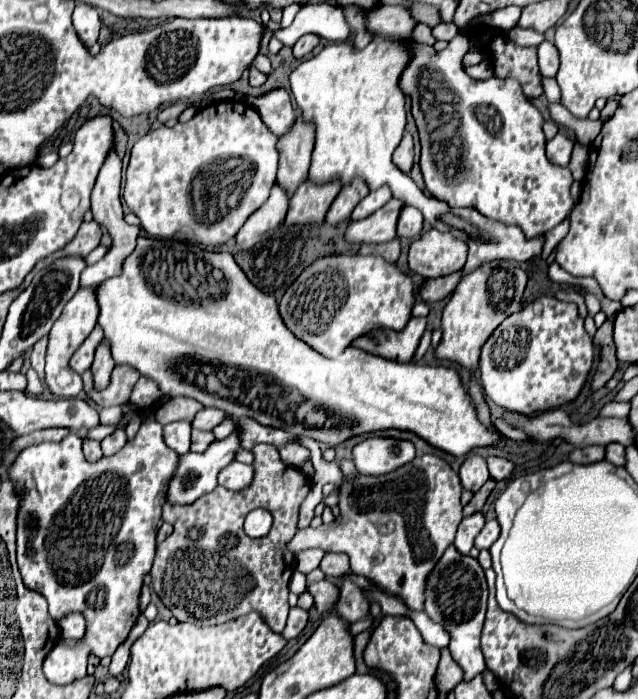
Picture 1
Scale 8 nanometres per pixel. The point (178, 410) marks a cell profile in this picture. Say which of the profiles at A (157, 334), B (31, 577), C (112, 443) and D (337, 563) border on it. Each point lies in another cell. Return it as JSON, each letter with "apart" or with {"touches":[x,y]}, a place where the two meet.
{"A":{"touches":[181,395]},"B":{"touches":[156,419]},"C":"apart","D":"apart"}

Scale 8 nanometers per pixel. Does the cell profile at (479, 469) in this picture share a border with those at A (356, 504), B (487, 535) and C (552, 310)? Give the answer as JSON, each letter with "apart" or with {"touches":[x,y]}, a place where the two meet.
{"A":{"touches":[459,480]},"B":"apart","C":"apart"}

